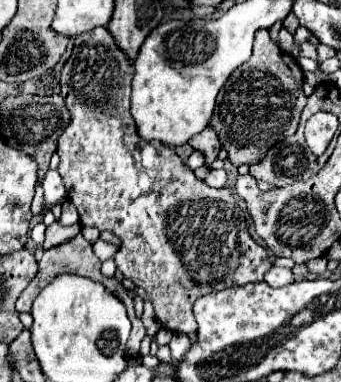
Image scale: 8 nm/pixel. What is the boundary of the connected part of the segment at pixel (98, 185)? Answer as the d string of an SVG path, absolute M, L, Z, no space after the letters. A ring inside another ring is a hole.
M96 27L76 37L72 57L64 63L60 77L62 97L68 105L72 121L58 139L58 173L66 185L68 199L78 209L80 225L96 227L98 231L112 231L122 239L120 251L114 257L116 267L136 287L146 291L162 327L174 333L184 333L194 341L194 301L200 295L216 293L226 287L264 281L264 273L272 267L272 263L266 249L250 237L244 211L238 207L236 197L228 189L212 189L204 181L196 179L194 171L184 165L174 151L170 159L170 149L158 153L160 165L152 169L150 177L150 169L142 163L142 151L148 141L136 133L136 125L130 115L132 67L134 63L116 45L108 27Z

